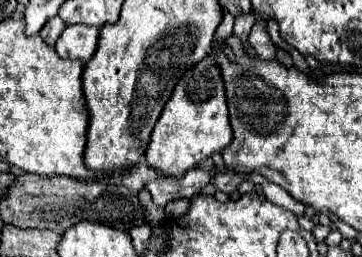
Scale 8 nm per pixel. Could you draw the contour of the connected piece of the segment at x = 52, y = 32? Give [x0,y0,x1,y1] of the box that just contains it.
[39,16,65,46]

